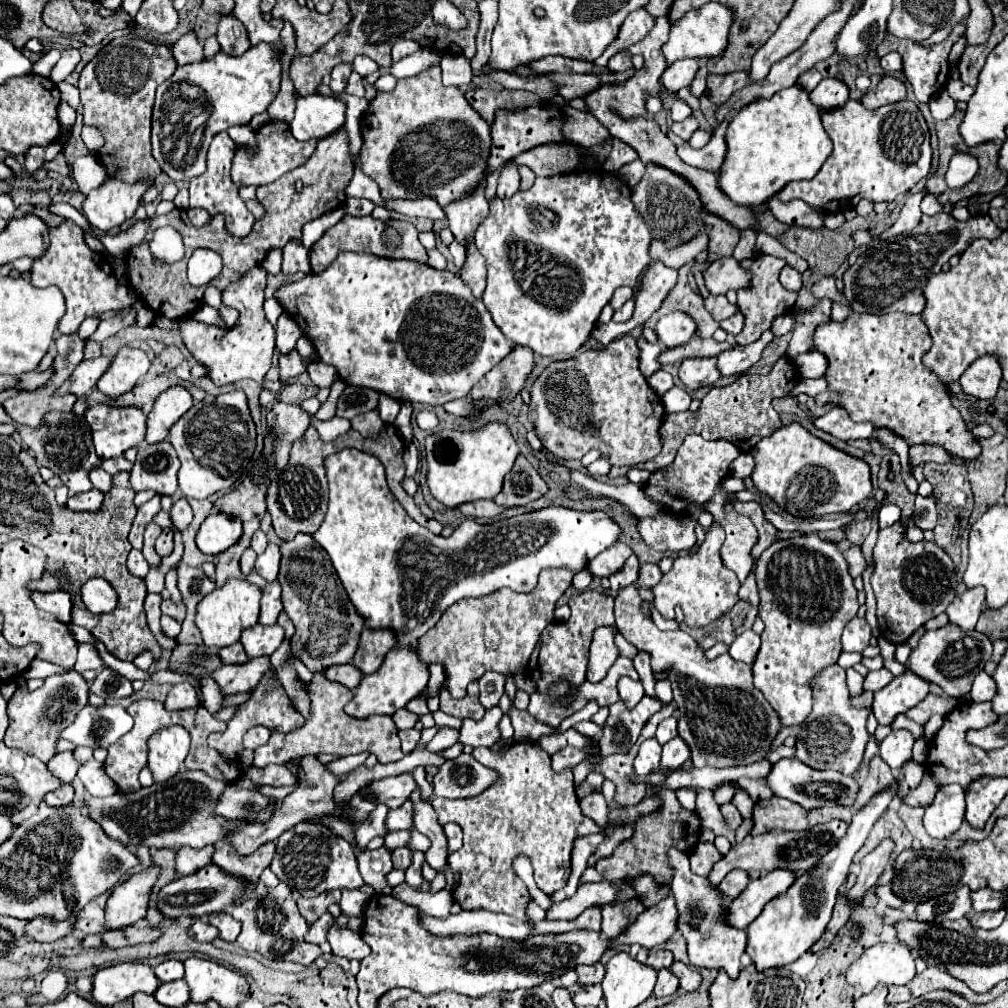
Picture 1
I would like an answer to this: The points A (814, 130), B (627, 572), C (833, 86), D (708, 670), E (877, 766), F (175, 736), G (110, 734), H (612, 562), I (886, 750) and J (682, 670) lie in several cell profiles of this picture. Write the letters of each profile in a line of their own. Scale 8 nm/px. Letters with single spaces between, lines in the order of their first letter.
A
B
C
D J
E
F
G
H
I

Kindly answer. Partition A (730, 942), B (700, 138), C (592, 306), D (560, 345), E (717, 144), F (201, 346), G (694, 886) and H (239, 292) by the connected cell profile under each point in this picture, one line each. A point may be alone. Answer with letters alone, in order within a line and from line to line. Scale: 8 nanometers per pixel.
A G
B
C D
E
F H

